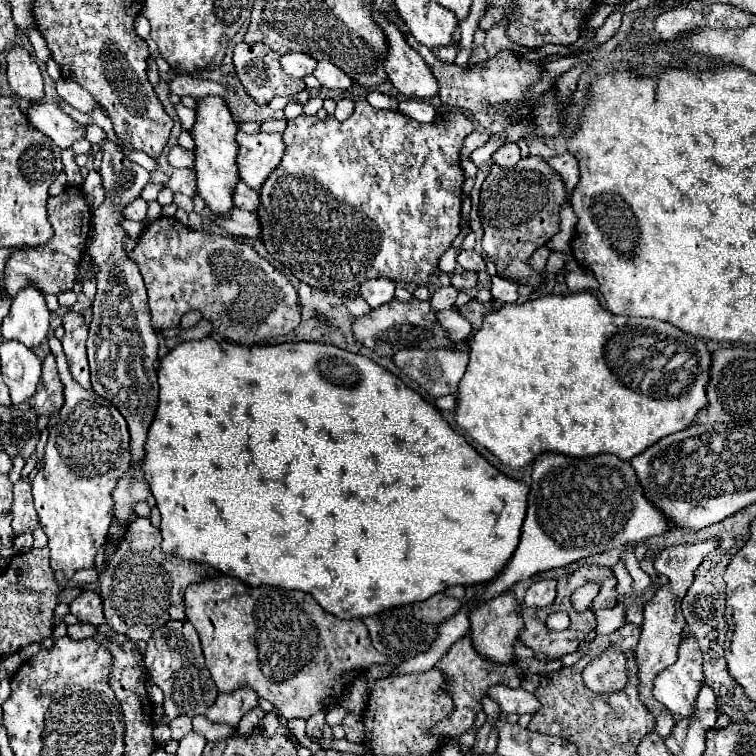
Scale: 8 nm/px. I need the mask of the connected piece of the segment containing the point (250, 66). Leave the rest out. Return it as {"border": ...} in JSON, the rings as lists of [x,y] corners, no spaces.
{"border":[[[238,43],[234,47],[236,73],[246,87],[248,95],[262,105],[272,97],[288,97],[300,89],[304,83],[300,79],[288,77],[280,67],[280,55],[262,43]]]}

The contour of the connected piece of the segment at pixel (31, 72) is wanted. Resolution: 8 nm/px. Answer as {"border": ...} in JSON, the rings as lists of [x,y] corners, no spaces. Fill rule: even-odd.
{"border":[[[12,47],[6,63],[10,89],[26,101],[40,101],[44,97],[44,81],[34,57],[24,47]]]}

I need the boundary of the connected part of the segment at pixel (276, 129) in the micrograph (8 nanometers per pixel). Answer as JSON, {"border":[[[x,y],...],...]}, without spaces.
{"border":[[[268,119],[268,121],[264,121],[262,125],[260,125],[260,131],[270,131],[270,133],[282,133],[286,129],[286,119],[282,119],[282,121],[278,121],[278,119]]]}

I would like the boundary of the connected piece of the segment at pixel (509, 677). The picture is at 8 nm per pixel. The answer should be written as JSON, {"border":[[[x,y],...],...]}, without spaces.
{"border":[[[466,635],[462,639],[458,639],[450,649],[448,653],[436,663],[438,669],[444,671],[446,679],[448,679],[448,691],[452,693],[454,697],[454,713],[450,717],[446,717],[444,721],[440,721],[440,725],[436,725],[436,729],[432,729],[432,733],[440,733],[440,735],[448,735],[448,737],[460,737],[464,731],[468,731],[472,725],[474,725],[474,717],[476,713],[482,709],[482,697],[486,695],[488,687],[490,685],[498,685],[498,683],[504,683],[504,685],[510,685],[510,687],[520,687],[520,681],[524,677],[520,665],[516,659],[508,661],[508,663],[496,663],[496,661],[490,661],[486,657],[482,657],[474,645],[472,645],[472,639]]]}

